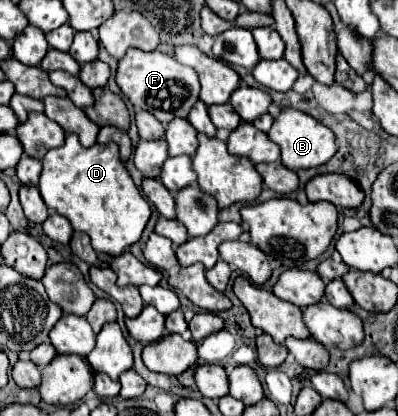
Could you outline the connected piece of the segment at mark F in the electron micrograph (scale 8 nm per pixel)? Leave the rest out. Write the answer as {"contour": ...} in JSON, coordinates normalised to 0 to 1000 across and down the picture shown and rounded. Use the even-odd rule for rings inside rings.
{"contour":[[[327,115],[317,135],[296,149],[291,202],[302,207],[307,226],[332,245],[337,264],[377,264],[412,303],[447,279],[467,284],[497,245],[503,226],[503,197],[487,163],[457,159],[432,135],[397,120],[362,125],[347,115]]]}

